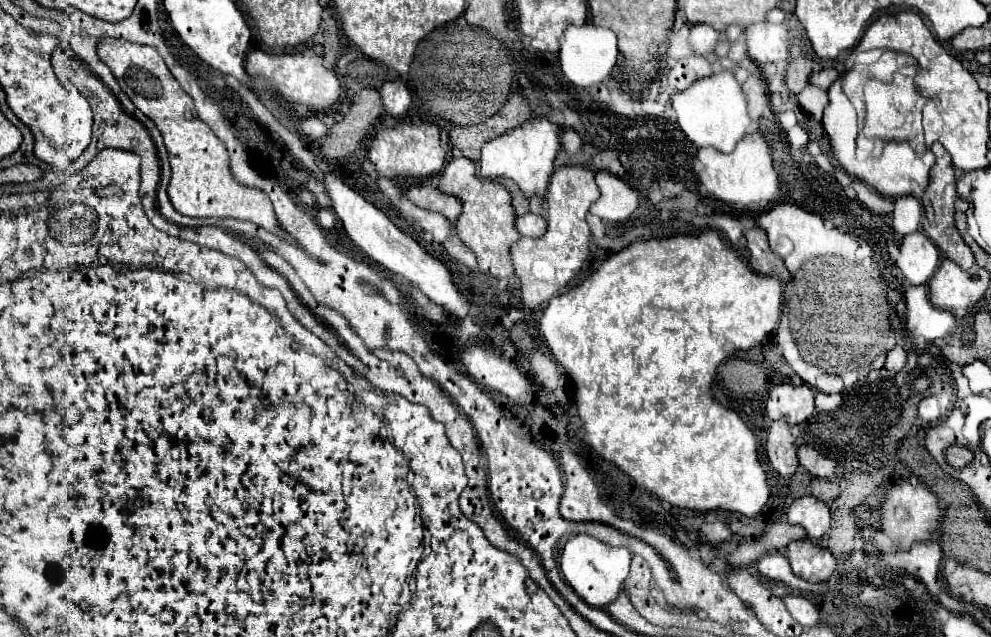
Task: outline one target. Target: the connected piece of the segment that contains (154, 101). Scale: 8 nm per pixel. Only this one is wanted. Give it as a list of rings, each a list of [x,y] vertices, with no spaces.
[[[106,37],[98,43],[98,55],[112,69],[122,91],[132,99],[132,103],[160,129],[172,165],[168,195],[178,213],[188,217],[246,219],[292,243],[292,237],[278,227],[278,219],[268,195],[260,189],[240,185],[234,179],[224,143],[198,117],[192,97],[180,87],[154,47]]]

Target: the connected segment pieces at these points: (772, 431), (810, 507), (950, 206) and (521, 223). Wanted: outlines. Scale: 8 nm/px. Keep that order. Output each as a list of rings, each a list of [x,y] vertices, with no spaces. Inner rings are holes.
[[[782,417],[778,421],[772,421],[768,429],[768,441],[766,441],[766,453],[770,465],[782,475],[790,477],[798,467],[798,455],[796,455],[796,437],[792,435],[792,427]]]
[[[804,495],[794,499],[794,503],[788,507],[788,523],[802,525],[808,537],[816,541],[830,529],[832,517],[824,501],[818,501],[812,495]]]
[[[934,143],[932,145],[932,153],[936,155],[936,163],[930,169],[930,181],[928,187],[922,195],[922,209],[924,209],[924,217],[922,217],[922,231],[934,241],[934,245],[954,263],[958,263],[962,269],[968,269],[974,265],[974,255],[970,251],[970,247],[964,243],[964,239],[960,237],[958,229],[954,227],[954,199],[956,199],[956,171],[952,165],[952,159],[948,155],[948,151],[940,145]]]
[[[526,213],[516,217],[516,229],[524,237],[540,237],[546,231],[546,219],[542,215]]]

